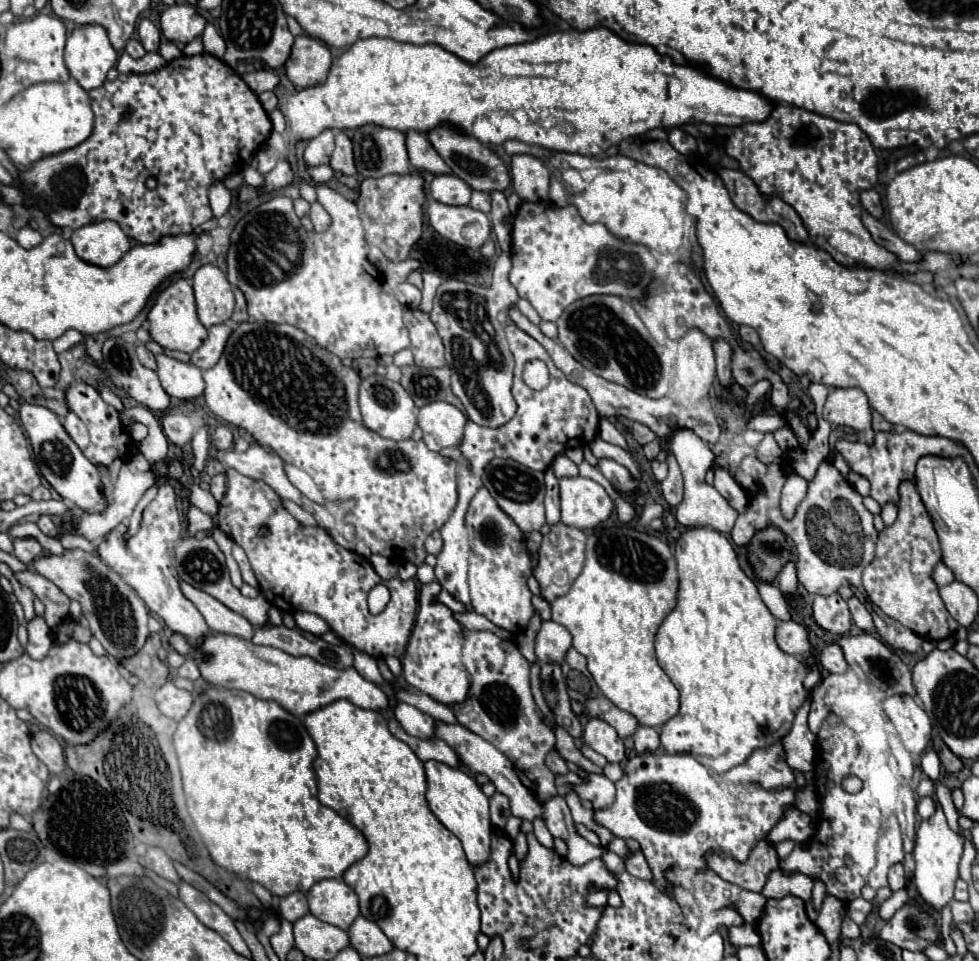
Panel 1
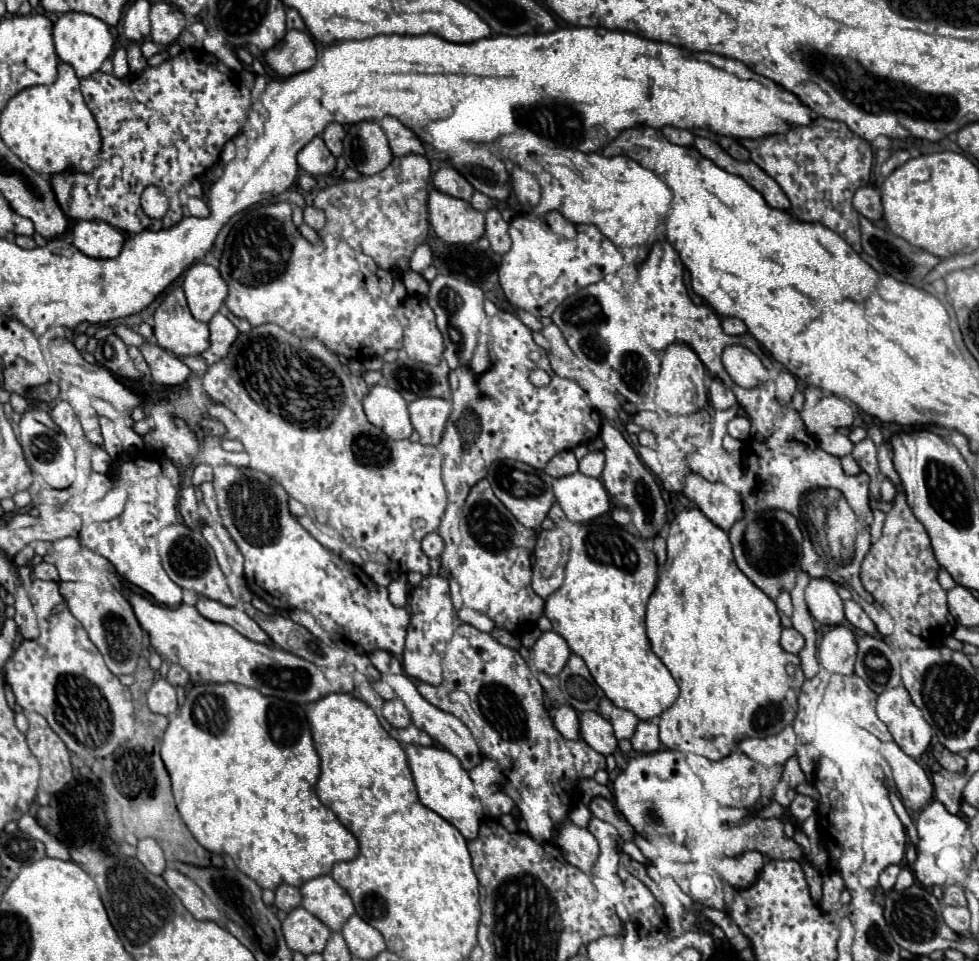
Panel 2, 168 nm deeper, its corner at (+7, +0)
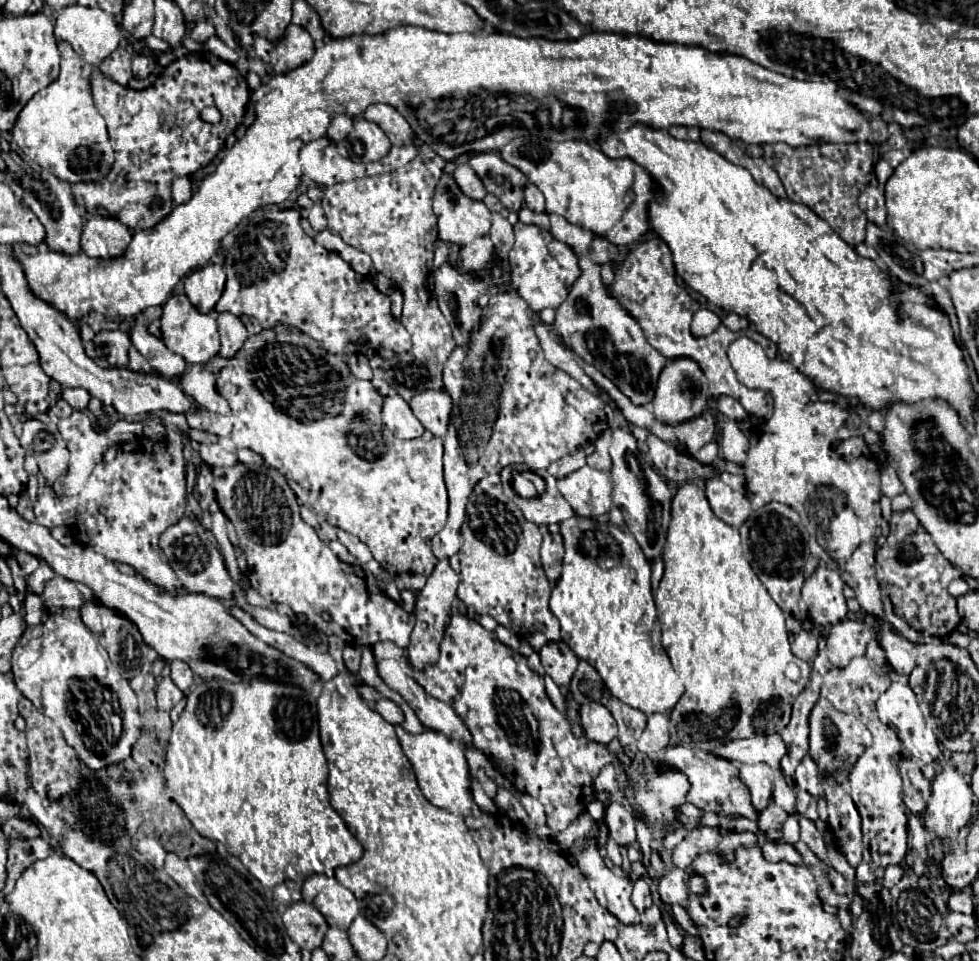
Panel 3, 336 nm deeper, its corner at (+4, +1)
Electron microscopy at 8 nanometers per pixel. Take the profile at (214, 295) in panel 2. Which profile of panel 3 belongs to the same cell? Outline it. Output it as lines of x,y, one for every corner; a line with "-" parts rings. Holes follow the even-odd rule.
205,263
183,277
183,289
193,307
197,307
201,313
209,313
225,285
225,269
221,265

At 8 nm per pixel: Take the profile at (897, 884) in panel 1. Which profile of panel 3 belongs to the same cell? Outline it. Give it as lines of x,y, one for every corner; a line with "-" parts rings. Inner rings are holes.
891,865
889,869
885,869
883,885
885,885
885,887
891,887
891,885
895,885
901,877
903,877
903,867
901,867
901,865

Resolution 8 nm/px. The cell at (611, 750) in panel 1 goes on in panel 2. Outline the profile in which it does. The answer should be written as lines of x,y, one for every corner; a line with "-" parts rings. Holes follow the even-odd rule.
598,712
580,714
580,736
590,748
594,748
602,756
612,754
618,748
618,740
612,732
612,726

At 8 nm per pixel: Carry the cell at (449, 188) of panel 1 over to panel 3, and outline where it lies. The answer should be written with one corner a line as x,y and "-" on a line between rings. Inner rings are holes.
465,163
457,165
453,169
453,177
455,177
457,185
461,187
461,191
465,195
469,195
471,199
483,199
485,197
485,189
483,189
479,177
475,175
475,171
469,165
465,165

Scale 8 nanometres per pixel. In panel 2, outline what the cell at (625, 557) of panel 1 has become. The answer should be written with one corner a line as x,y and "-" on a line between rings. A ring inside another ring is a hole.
596,518
588,524
582,524
572,538
564,584
546,600
544,608
546,618
554,626
554,632
558,632
568,642
570,650
586,662
594,682
604,690
608,700
618,708
630,710
640,720
656,720
678,698
678,684
670,676
668,668
650,650
644,628
646,602
656,590
656,582
658,562
656,554
646,548
646,542
632,536
610,518

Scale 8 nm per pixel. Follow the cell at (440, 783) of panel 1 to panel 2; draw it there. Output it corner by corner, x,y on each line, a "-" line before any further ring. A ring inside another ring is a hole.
406,746
404,750
408,754
408,764
416,782
420,802
438,816
442,816
446,822
450,822
466,838
466,842
474,840
478,836
480,820
484,816
484,806
474,790
472,780
468,778
468,772
460,766
460,760
456,760
456,756
438,746

